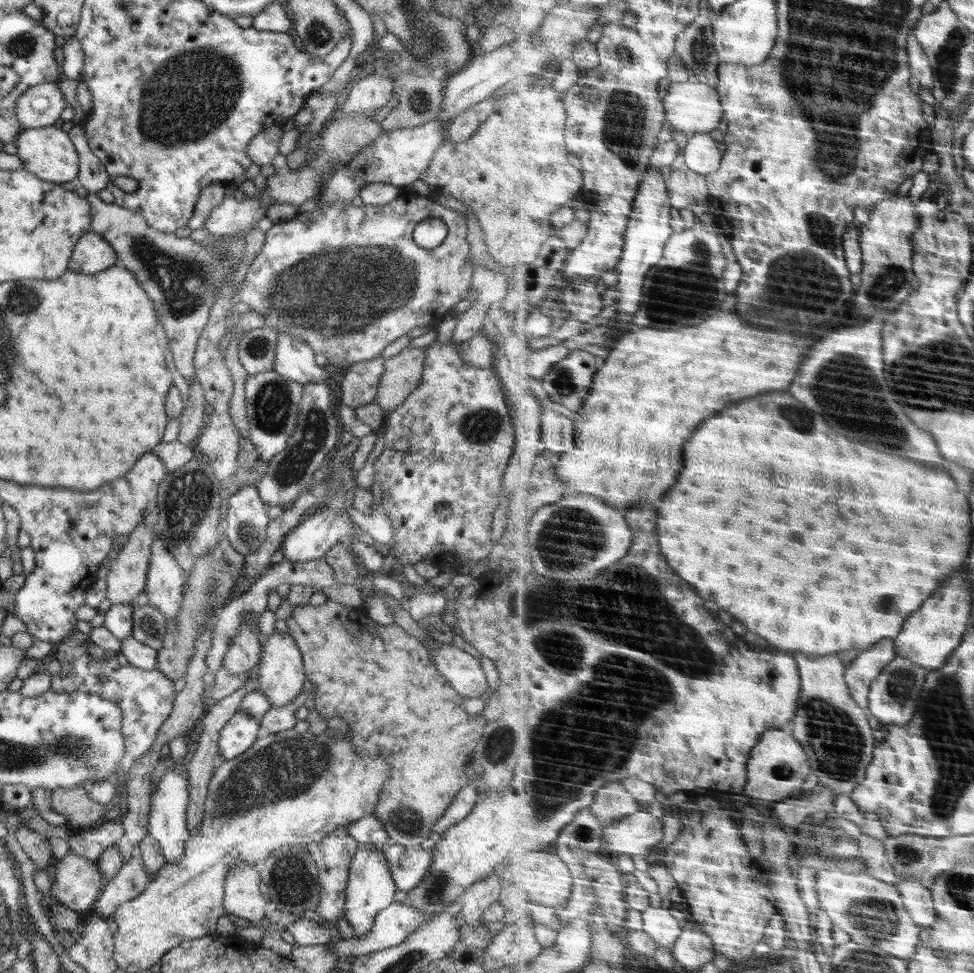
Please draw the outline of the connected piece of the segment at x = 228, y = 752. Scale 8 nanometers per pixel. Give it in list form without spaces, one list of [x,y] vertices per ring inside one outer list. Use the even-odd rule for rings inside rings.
[[[239,709],[219,734],[218,749],[225,761],[237,758],[249,750],[257,740],[259,720]]]

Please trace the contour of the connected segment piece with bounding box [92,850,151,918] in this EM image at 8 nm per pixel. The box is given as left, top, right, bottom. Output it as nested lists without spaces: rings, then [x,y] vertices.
[[[136,850],[132,858],[122,865],[119,873],[106,882],[100,897],[92,906],[93,912],[104,918],[112,916],[120,904],[139,896],[150,880],[140,852]]]

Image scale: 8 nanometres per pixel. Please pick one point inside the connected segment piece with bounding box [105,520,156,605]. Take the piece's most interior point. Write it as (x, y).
(127, 577)

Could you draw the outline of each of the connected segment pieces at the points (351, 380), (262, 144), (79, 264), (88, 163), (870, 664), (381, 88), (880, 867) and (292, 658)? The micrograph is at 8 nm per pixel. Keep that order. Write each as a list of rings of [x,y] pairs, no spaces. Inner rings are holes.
[[[382,372],[374,376],[346,376],[342,379],[341,402],[348,407],[358,408],[372,402],[377,396],[377,386]]]
[[[270,126],[256,134],[248,144],[247,154],[252,163],[259,167],[272,163],[272,159],[278,156],[280,139],[283,129],[278,126]]]
[[[95,232],[83,234],[75,244],[68,269],[82,275],[94,275],[117,264],[114,249]]]
[[[82,123],[75,124],[67,134],[78,152],[79,172],[77,179],[80,186],[86,189],[88,193],[94,194],[106,189],[110,178],[106,173],[104,164],[91,152]]]
[[[894,637],[875,644],[872,649],[862,652],[853,664],[848,667],[846,682],[853,690],[853,696],[862,708],[868,710],[870,693],[874,682],[898,656],[896,637]]]
[[[360,73],[360,81],[351,87],[348,98],[341,108],[343,114],[364,114],[371,110],[385,112],[385,105],[391,100],[393,90],[396,90],[396,84],[392,79],[374,73]]]
[[[862,836],[860,844],[862,844],[860,858],[870,866],[868,874],[872,874],[876,878],[882,878],[884,882],[896,886],[898,876],[896,876],[896,870],[892,866],[892,861],[889,859],[884,842],[878,840],[878,838],[872,838],[872,836]]]
[[[281,623],[274,634],[264,639],[265,644],[258,663],[258,690],[270,701],[271,706],[286,706],[300,694],[306,680],[302,654],[294,643],[294,637],[286,632]]]

